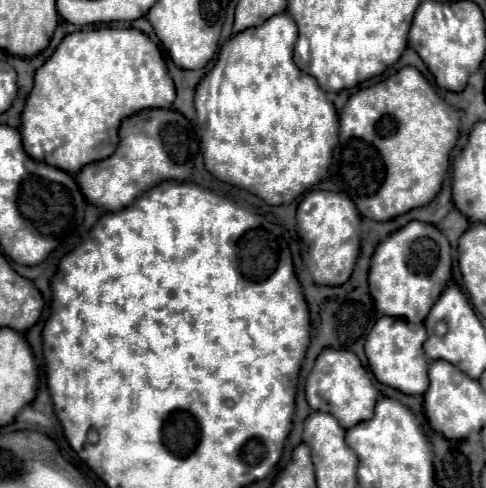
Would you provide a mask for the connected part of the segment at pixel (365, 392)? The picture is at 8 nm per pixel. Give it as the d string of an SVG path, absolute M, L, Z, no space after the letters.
M326 348L314 362L312 372L306 378L306 400L312 410L332 414L342 428L352 428L360 420L370 420L374 404L378 400L378 390L374 388L366 368L360 364L358 356L348 350Z

